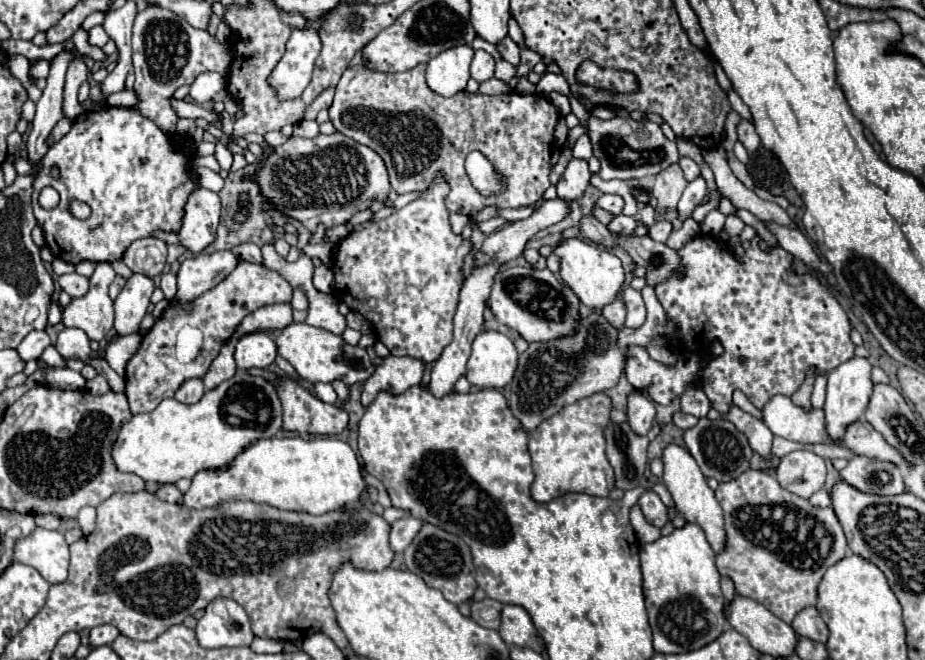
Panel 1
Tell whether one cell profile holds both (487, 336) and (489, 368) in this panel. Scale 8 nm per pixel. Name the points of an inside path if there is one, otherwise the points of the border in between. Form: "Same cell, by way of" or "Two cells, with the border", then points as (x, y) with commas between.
Same cell, by way of (491, 355)

